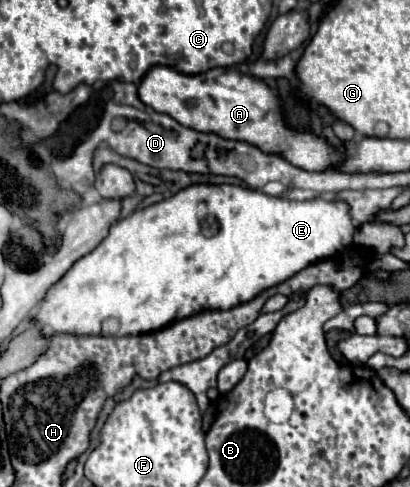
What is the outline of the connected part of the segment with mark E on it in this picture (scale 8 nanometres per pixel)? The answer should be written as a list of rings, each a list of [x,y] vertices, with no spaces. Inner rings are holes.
[[[194,184],[172,198],[136,210],[128,218],[112,224],[102,244],[82,256],[82,260],[50,288],[36,314],[36,322],[40,328],[46,328],[46,332],[102,334],[102,322],[112,316],[120,322],[116,336],[154,332],[202,308],[232,308],[234,304],[252,300],[258,292],[288,280],[314,262],[342,256],[352,246],[354,230],[350,206],[342,200],[312,198],[300,202],[234,184]]]

